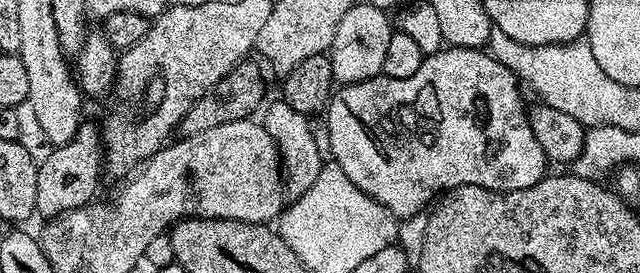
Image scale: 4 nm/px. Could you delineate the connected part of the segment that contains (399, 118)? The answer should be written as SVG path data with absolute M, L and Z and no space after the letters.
M444 46L435 54L426 56L421 69L417 69L417 73L413 73L413 77L390 79L389 76L381 74L375 79L366 79L360 83L340 86L332 94L331 102L328 103L325 112L327 143L331 146L330 158L337 165L341 165L341 169L345 169L345 177L349 177L349 181L353 181L353 185L357 185L357 189L361 189L361 193L365 193L373 201L377 201L399 221L404 221L403 219L417 214L418 211L424 210L423 212L426 212L437 193L450 191L452 187L481 185L490 191L529 189L529 185L537 185L537 181L541 181L544 175L548 174L549 160L541 149L537 137L533 137L533 129L529 125L529 117L527 116L528 104L523 103L523 95L519 92L519 87L521 88L521 83L515 78L515 74L509 69L505 69L505 65L501 65L501 61L497 61L486 50Z

